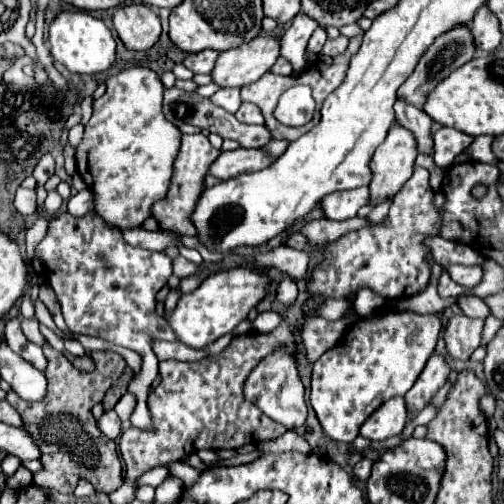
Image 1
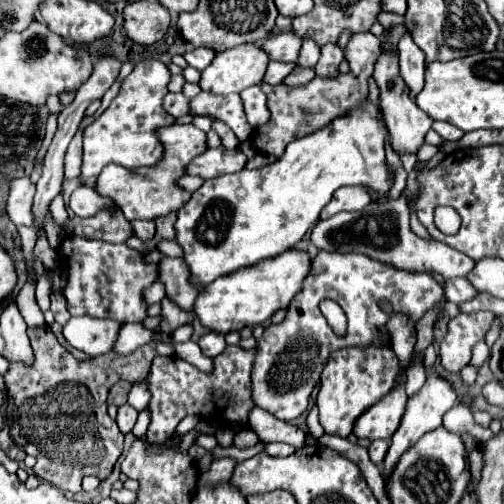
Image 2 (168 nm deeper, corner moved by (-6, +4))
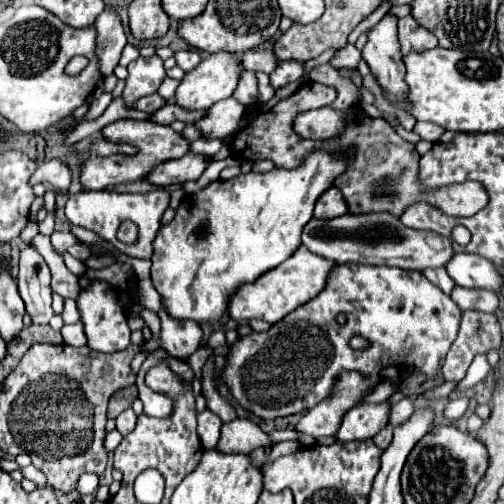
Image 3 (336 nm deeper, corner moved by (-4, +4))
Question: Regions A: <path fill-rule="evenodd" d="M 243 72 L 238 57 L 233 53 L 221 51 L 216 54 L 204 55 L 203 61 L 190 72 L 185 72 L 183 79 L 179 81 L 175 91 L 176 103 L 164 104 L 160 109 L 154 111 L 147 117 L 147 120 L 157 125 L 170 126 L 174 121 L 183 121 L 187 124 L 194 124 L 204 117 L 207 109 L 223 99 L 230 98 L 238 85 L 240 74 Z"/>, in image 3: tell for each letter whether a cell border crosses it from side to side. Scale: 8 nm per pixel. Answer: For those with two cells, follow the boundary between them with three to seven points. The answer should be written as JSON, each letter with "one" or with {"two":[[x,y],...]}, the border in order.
{"A":{"two":[[175,104],[189,110],[203,109],[205,111]]}}

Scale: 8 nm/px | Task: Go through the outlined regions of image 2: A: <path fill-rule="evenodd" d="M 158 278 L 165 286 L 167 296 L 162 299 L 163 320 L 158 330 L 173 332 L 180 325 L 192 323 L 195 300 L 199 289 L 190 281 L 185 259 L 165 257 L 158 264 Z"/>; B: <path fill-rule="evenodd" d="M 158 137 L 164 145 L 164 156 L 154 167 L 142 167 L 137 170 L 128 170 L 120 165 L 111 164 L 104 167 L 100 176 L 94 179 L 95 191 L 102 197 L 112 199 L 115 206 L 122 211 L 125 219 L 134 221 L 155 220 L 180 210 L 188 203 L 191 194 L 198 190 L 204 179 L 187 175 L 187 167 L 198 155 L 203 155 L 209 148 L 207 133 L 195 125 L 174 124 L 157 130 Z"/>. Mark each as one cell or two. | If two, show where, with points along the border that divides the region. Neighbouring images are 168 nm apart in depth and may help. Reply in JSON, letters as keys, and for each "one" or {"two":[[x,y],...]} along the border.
{"A":{"two":[[166,296],[182,309],[191,313]]},"B":{"two":[[186,175],[184,174],[177,182],[191,193]]}}

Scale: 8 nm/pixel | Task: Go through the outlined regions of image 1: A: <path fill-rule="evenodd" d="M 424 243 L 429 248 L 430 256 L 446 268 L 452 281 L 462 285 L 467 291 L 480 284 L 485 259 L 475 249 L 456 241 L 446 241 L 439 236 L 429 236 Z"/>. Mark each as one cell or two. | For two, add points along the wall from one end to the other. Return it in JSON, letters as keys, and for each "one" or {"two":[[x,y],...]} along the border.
{"A":{"two":[[481,264],[454,263],[445,267]]}}

